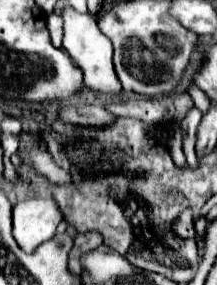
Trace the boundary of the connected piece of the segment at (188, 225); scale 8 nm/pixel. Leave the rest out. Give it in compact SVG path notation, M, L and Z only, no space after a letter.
M182 211L180 219L178 219L178 227L174 227L176 235L184 237L184 239L194 239L196 231L194 231L194 213L192 211Z

